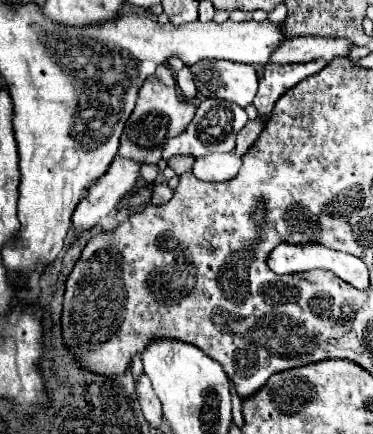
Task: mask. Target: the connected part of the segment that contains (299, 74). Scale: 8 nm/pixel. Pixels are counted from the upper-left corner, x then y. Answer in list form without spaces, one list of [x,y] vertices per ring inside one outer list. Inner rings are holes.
[[[312,60],[304,64],[286,64],[286,66],[272,66],[266,68],[264,78],[260,80],[258,94],[254,98],[254,106],[260,112],[260,118],[266,122],[272,114],[276,100],[288,92],[292,86],[302,82],[304,78],[320,72],[326,66],[326,60]]]

